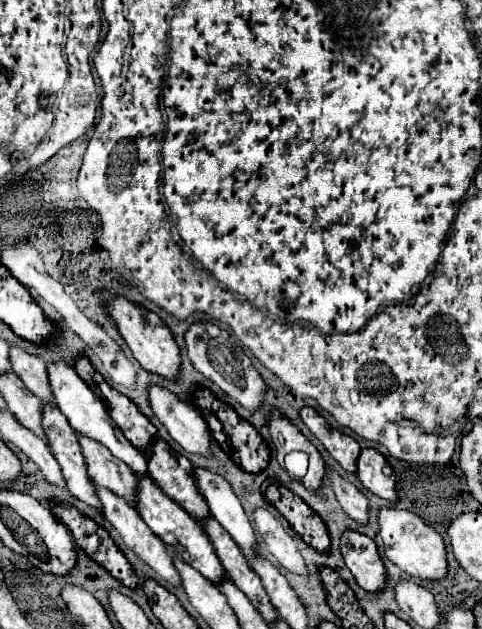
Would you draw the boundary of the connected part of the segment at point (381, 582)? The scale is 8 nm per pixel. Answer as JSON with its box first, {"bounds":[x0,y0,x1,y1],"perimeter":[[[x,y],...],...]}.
{"bounds":[342,530,386,594],"perimeter":[[[346,530],[342,536],[342,556],[360,588],[372,594],[386,588],[386,566],[372,538]]]}

